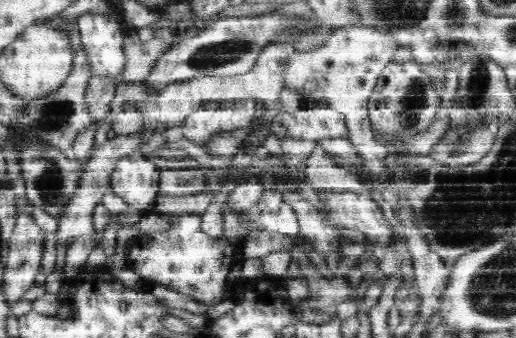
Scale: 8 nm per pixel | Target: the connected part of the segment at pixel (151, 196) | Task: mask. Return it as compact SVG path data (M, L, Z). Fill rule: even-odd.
M142 154L120 157L111 174L109 190L131 204L134 212L142 216L160 216L160 204L156 204L160 192L160 168Z

